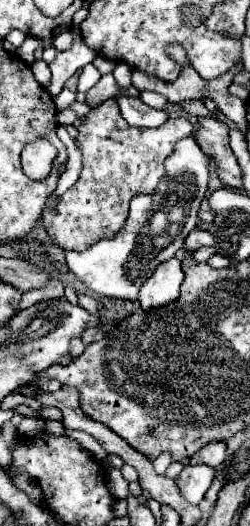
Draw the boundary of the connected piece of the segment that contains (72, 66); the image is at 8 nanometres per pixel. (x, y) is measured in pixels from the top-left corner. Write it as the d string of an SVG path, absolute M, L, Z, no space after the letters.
M73 30L73 34L75 34L73 46L71 46L69 50L65 50L65 52L57 52L55 60L49 64L49 70L51 70L51 74L53 74L51 84L49 84L49 94L51 94L53 98L59 96L59 92L61 92L63 86L65 86L65 82L67 82L77 70L81 70L83 66L91 64L93 58L97 56L97 52L93 52L93 50L83 42L83 36L81 36L79 30Z

